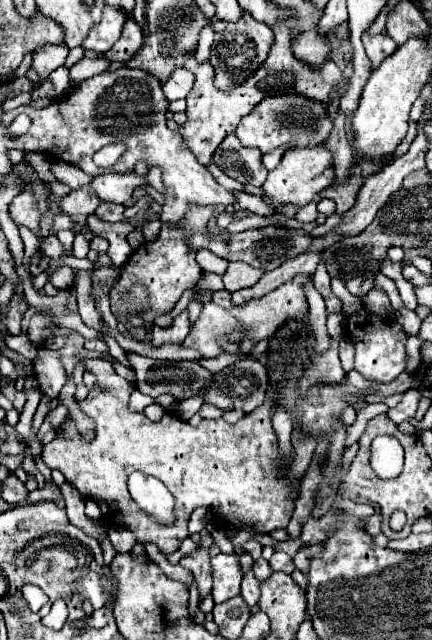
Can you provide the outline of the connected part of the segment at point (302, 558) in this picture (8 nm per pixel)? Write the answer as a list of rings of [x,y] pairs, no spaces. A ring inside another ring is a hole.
[[[321,543],[309,547],[301,547],[293,558],[296,568],[303,574],[307,574],[310,568],[310,557],[317,555],[320,551],[322,551]]]

